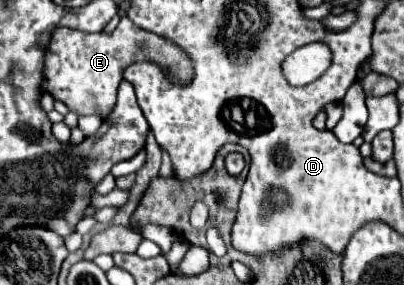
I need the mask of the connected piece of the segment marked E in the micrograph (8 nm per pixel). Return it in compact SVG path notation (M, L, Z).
M126 16L120 20L112 34L84 34L72 28L56 28L44 54L44 80L40 90L50 94L54 100L64 102L68 110L76 112L78 116L98 114L108 118L116 104L116 90L122 80L122 72L140 58L152 58L154 62L160 62L160 67L168 72L174 84L189 84L194 71L188 58L184 58L184 54L180 54L172 42L164 42L164 38L156 34L138 30L140 28Z

